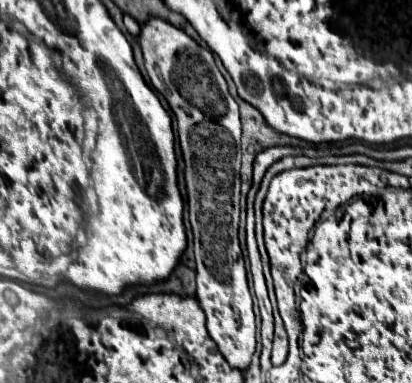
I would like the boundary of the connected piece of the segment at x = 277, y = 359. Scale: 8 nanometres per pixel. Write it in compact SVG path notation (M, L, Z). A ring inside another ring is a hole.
M274 331L274 349L272 349L272 363L280 365L284 363L288 355L288 337L286 331Z

